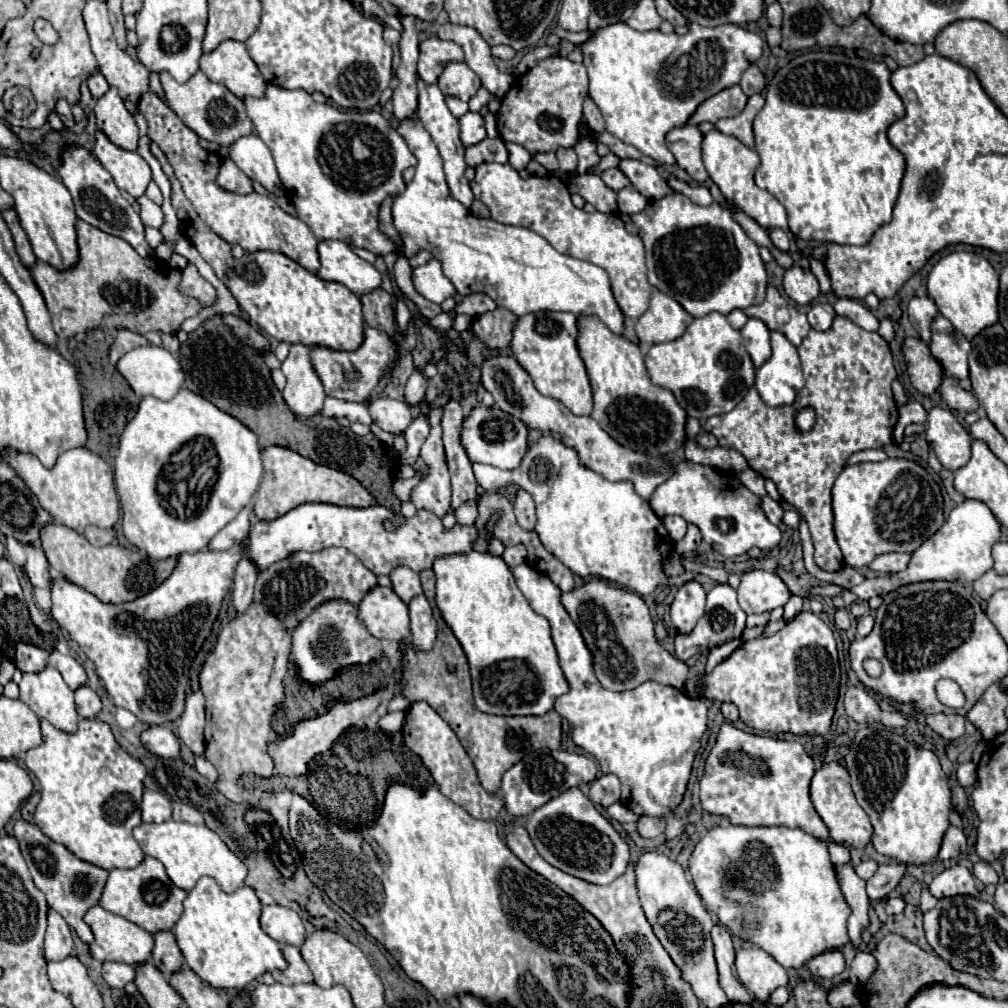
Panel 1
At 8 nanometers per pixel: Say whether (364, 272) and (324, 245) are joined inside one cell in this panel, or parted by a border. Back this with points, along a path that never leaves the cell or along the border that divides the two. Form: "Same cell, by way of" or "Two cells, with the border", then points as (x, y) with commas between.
Same cell, by way of (349, 254), (329, 254)

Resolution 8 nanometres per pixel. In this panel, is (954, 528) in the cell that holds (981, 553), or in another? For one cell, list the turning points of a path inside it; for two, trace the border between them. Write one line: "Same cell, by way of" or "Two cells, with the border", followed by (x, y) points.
Same cell, by way of (964, 542)

